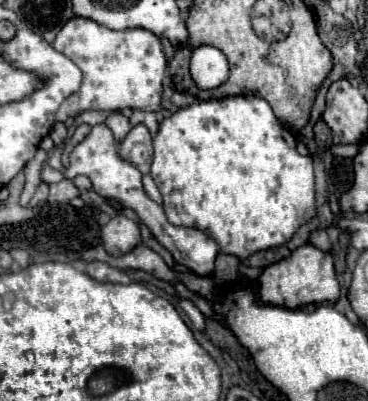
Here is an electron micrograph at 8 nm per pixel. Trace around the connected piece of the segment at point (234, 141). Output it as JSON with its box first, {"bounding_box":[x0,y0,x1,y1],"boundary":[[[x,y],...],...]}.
{"bounding_box":[152,95,316,259],"boundary":[[[234,95],[234,97],[224,97],[224,99],[214,99],[214,101],[196,101],[188,107],[178,109],[174,115],[164,119],[160,123],[158,135],[154,137],[154,159],[152,159],[152,179],[158,185],[162,193],[162,207],[166,211],[166,217],[172,225],[182,225],[182,227],[196,227],[202,229],[208,237],[212,237],[220,253],[236,255],[238,259],[246,259],[246,255],[252,255],[254,251],[270,249],[284,245],[286,241],[292,239],[292,235],[310,219],[316,217],[316,191],[314,191],[314,169],[312,169],[312,157],[300,155],[296,151],[296,137],[274,117],[272,109],[268,107],[268,101],[256,95]]]}

